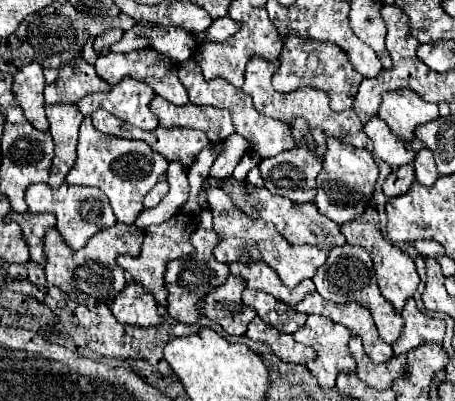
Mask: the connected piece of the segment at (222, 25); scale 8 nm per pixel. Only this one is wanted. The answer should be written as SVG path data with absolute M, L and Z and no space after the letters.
M224 16L224 18L216 18L208 30L198 32L194 36L200 44L204 44L204 42L224 42L226 38L236 34L236 30L240 30L240 22Z

